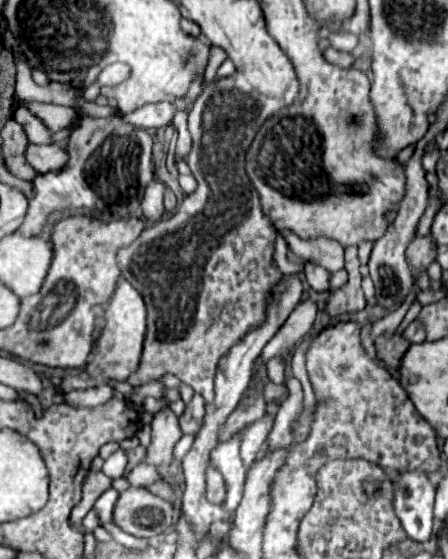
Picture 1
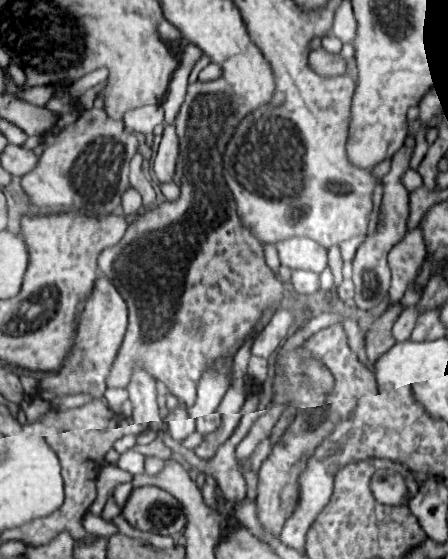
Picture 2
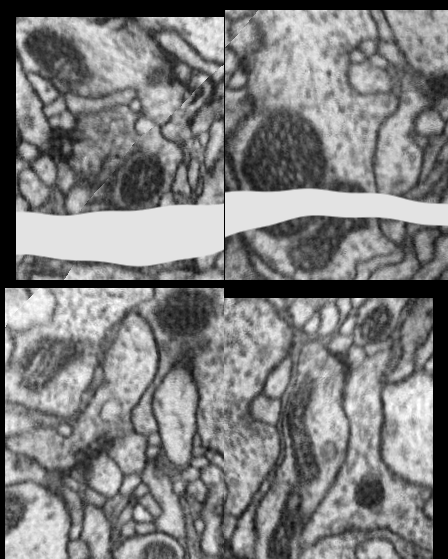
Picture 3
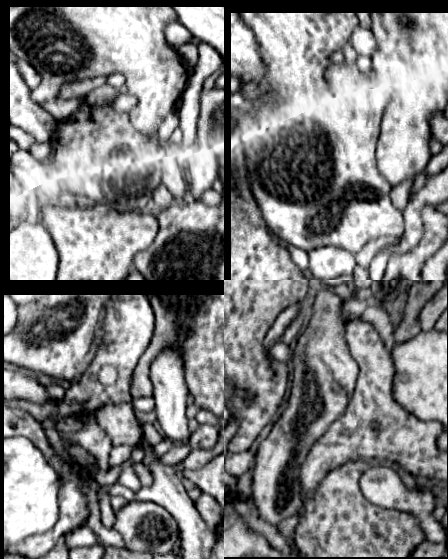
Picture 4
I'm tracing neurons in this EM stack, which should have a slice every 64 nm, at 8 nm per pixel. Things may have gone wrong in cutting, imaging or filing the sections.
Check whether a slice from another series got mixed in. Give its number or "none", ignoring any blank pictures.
none

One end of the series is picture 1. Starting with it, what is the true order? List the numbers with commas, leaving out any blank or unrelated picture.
1, 2, 4, 3

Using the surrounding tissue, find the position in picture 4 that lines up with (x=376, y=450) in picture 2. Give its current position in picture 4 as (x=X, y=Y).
(x=368, y=447)

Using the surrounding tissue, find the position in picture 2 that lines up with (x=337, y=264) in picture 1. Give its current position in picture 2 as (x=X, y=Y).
(x=321, y=267)

